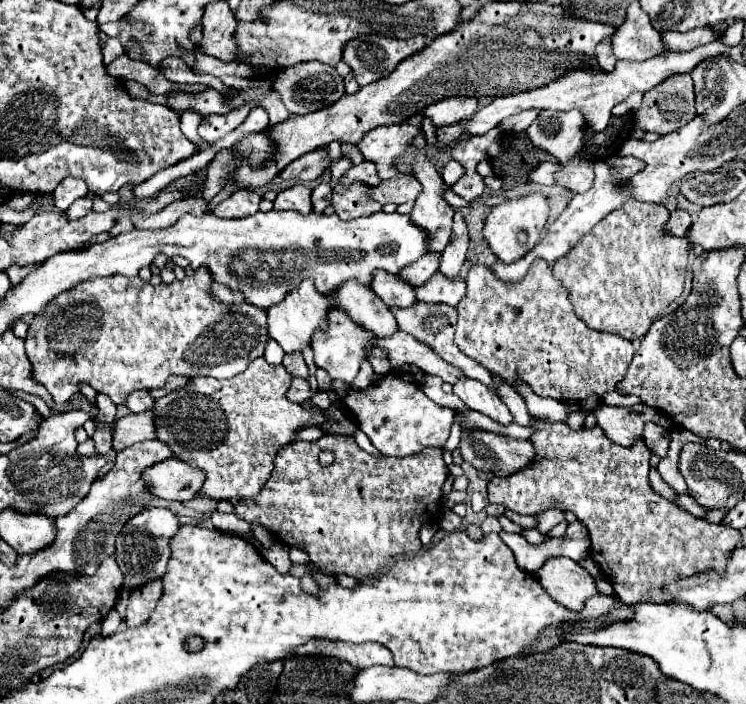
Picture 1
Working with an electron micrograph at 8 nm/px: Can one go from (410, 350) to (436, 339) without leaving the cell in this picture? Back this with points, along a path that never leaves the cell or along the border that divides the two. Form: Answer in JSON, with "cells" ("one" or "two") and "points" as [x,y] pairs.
{"cells":"two","points":[[398,331],[404,331],[415,337],[417,341],[427,345],[441,359],[460,369],[464,376]]}

